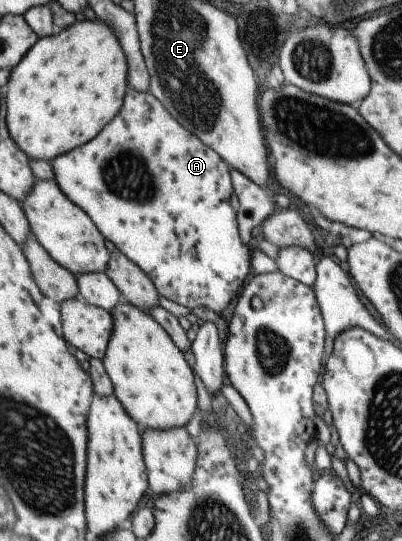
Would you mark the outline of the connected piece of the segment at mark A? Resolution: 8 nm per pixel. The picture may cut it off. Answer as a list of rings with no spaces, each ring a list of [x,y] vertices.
[[[129,88],[124,101],[124,108],[116,115],[116,119],[112,119],[112,123],[108,123],[108,129],[104,129],[99,136],[94,137],[84,147],[56,157],[50,165],[55,175],[54,179],[59,183],[64,193],[90,215],[104,237],[112,242],[119,251],[122,251],[130,261],[134,261],[154,281],[160,296],[190,310],[193,307],[204,307],[218,316],[228,315],[230,308],[235,303],[236,296],[250,278],[251,272],[251,249],[246,249],[244,247],[246,244],[240,240],[238,231],[236,231],[236,217],[234,217],[234,211],[230,207],[232,187],[230,187],[231,177],[228,177],[228,167],[212,147],[208,147],[198,135],[180,125],[156,95],[148,91],[136,91],[136,89]]]

